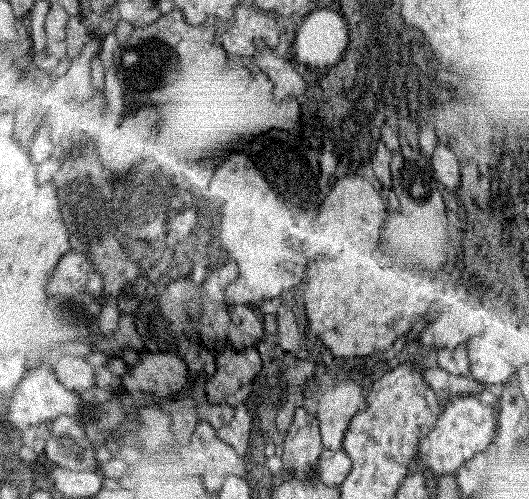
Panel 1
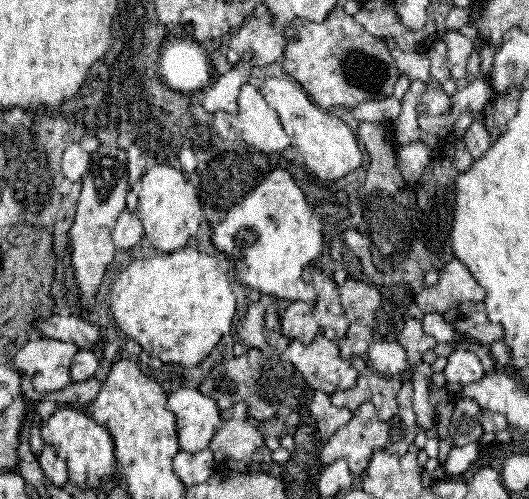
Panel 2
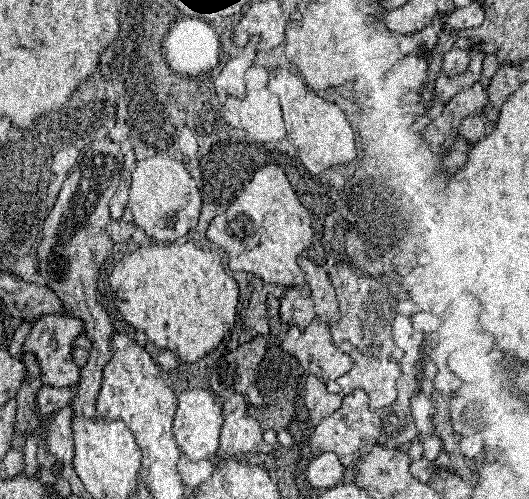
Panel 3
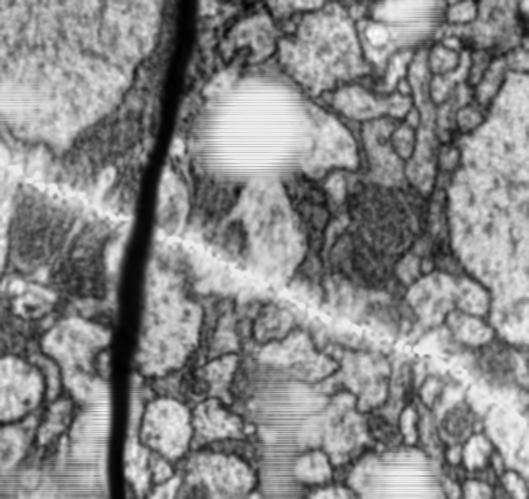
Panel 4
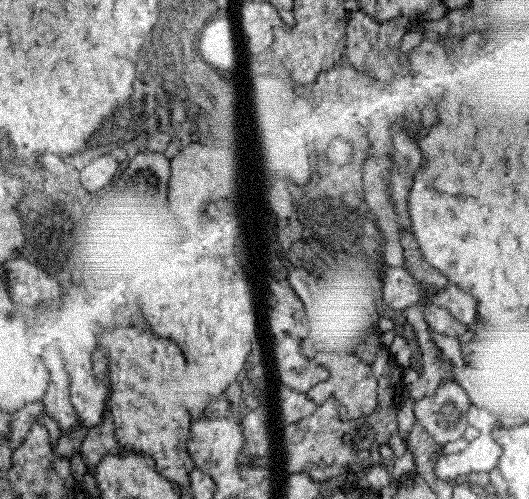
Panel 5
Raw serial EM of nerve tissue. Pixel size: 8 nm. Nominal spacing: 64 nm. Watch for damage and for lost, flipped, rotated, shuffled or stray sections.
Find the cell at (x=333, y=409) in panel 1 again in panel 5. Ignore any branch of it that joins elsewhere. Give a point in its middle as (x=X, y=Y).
(x=214, y=441)

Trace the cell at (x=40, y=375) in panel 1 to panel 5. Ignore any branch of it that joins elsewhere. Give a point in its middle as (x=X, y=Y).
(x=526, y=453)

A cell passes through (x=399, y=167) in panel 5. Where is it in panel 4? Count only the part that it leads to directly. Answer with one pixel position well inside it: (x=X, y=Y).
(x=448, y=152)

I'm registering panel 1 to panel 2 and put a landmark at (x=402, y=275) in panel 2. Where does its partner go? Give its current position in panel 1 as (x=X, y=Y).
(x=129, y=269)

